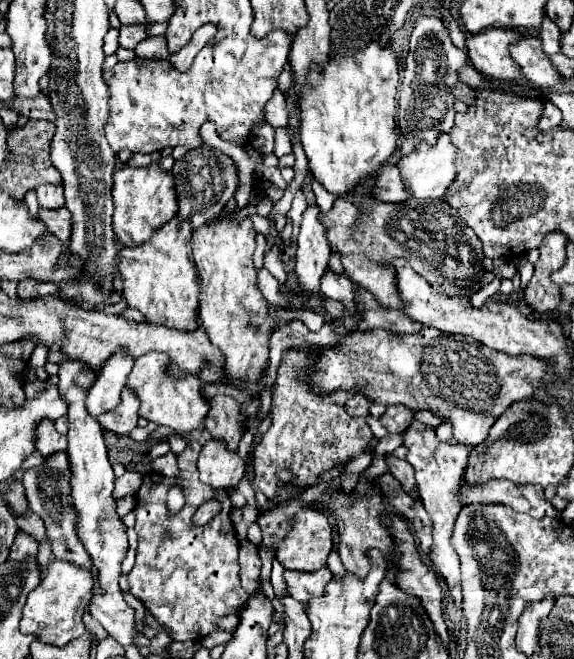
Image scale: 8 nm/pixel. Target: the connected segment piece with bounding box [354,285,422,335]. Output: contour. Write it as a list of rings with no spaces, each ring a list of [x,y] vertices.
[[[354,285],[354,287],[358,293],[358,305],[364,311],[360,331],[384,329],[384,331],[390,331],[396,335],[410,335],[410,333],[418,333],[422,329],[420,323],[410,323],[408,319],[402,319],[402,311],[386,309],[368,291],[362,291],[358,285]]]

